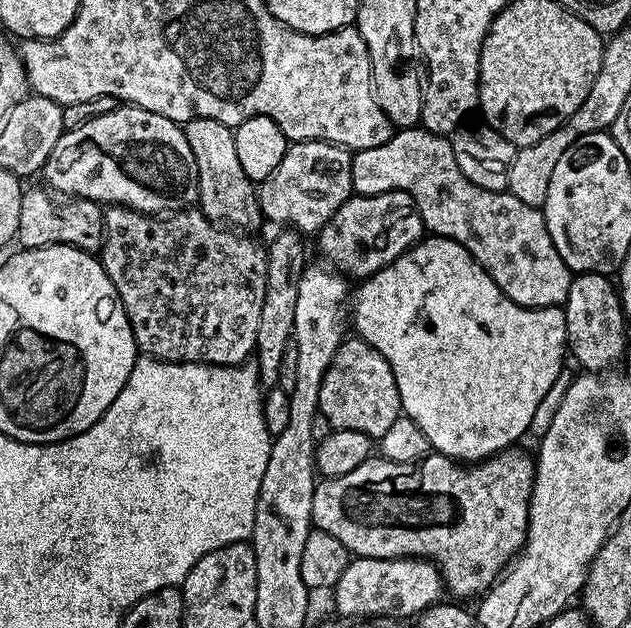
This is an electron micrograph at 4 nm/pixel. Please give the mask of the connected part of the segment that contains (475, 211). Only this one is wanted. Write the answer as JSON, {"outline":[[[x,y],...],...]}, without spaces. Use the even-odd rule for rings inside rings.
{"outline":[[[424,127],[394,132],[393,137],[387,139],[387,143],[379,143],[379,147],[358,149],[353,153],[351,179],[353,192],[357,195],[379,195],[392,189],[411,195],[426,230],[430,234],[446,237],[462,245],[516,305],[528,309],[564,306],[567,291],[571,291],[574,274],[567,267],[567,263],[563,263],[563,255],[555,251],[555,243],[551,243],[544,212],[523,203],[523,199],[515,199],[515,195],[508,191],[484,189],[471,183],[471,179],[467,179],[467,175],[459,171],[453,142],[448,136],[431,133]]]}

